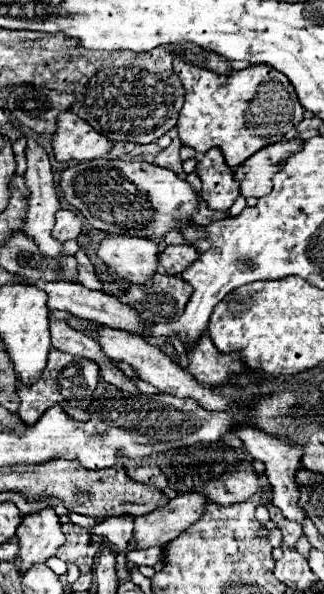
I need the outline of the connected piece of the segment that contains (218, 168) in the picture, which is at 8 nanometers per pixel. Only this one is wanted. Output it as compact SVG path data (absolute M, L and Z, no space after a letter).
M218 148L208 150L200 158L196 174L202 180L202 198L206 200L208 208L226 212L240 196L240 188L238 182L234 180L232 168L224 164L224 156Z

